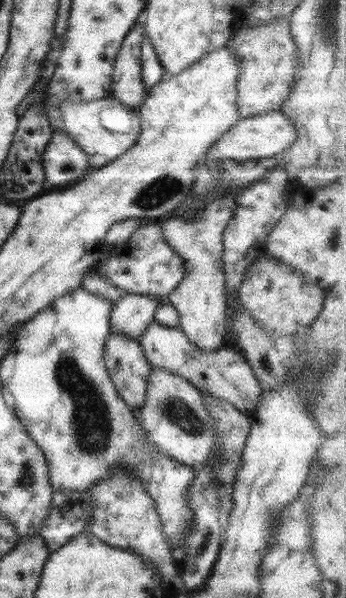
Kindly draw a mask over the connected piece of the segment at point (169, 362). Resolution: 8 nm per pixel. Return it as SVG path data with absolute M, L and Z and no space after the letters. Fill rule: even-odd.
M155 320L137 340L151 366L184 377L203 395L225 399L245 415L257 409L264 388L241 352L225 346L217 352L201 352L187 340L179 328L165 327Z

